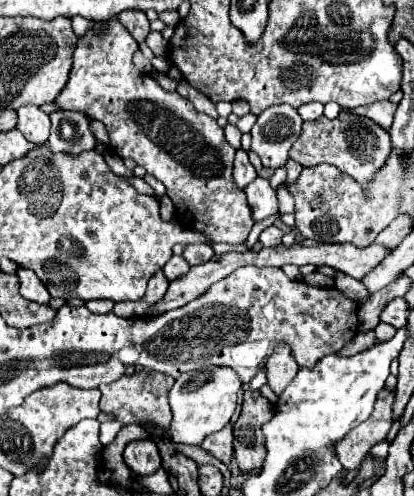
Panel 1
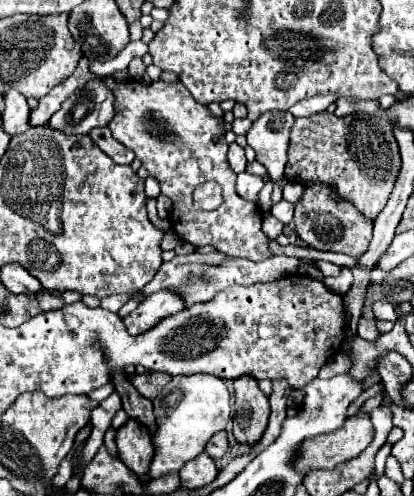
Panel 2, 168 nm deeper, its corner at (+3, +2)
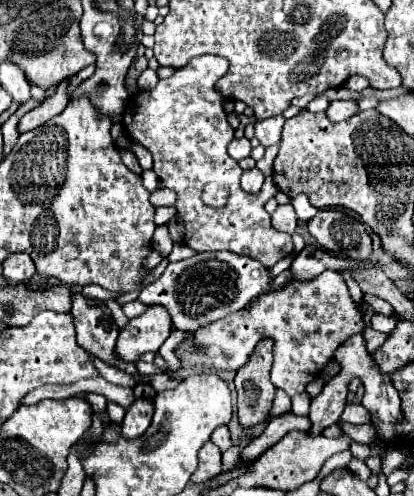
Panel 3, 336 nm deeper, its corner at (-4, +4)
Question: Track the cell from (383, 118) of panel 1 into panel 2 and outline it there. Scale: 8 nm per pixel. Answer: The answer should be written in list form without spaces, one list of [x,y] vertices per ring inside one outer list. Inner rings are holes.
[[[341,97],[335,103],[337,117],[345,117],[351,113],[377,113],[377,111],[379,111],[377,101],[365,101],[365,99],[357,99],[357,97]]]

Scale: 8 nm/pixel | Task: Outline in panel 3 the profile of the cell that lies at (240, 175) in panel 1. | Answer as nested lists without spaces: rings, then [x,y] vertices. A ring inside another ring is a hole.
[[[242,137],[242,139],[234,139],[230,145],[228,145],[228,155],[234,159],[234,161],[240,161],[240,159],[244,159],[244,157],[248,157],[250,155],[250,141],[246,139],[246,137]]]

